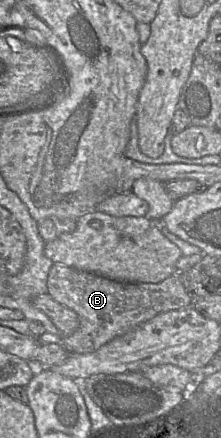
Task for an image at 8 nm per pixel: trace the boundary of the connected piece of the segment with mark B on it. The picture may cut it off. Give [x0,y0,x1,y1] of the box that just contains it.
[47,263,192,354]

